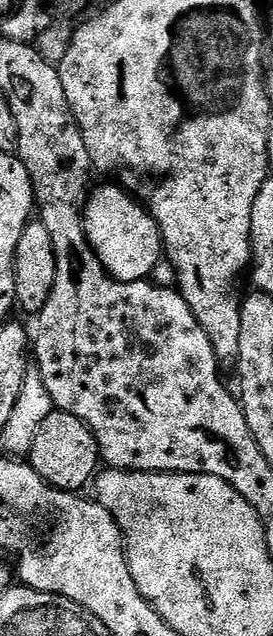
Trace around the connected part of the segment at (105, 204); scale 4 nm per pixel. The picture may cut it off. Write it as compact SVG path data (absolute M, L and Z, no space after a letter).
M106 182L103 188L98 188L93 192L94 189L85 197L86 209L83 207L80 212L84 237L86 236L91 250L94 251L95 258L93 259L120 284L146 280L149 272L157 266L158 260L160 264L160 237L150 213L129 192L113 182Z

